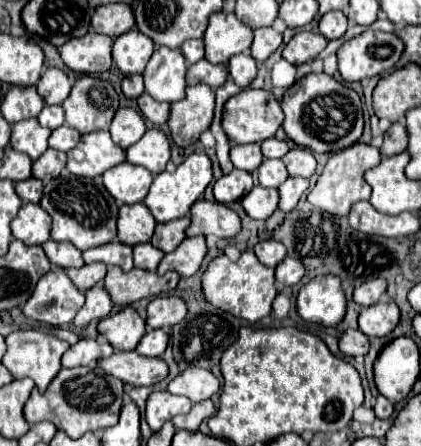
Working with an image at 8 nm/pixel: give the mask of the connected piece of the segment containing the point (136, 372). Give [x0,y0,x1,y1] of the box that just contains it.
[97,351,167,387]

